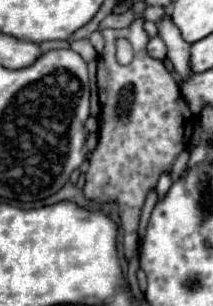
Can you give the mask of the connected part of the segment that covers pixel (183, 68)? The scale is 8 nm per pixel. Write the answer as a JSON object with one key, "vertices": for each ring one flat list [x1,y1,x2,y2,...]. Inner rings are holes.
{"vertices":[[165,17,161,23,157,23,159,27,159,37,165,41,169,53,167,57,171,59,175,71,181,75,183,81,187,81,189,77,193,77,191,73,191,61,189,61,189,49,191,45,187,41,183,41,179,29,171,23,169,17]]}

